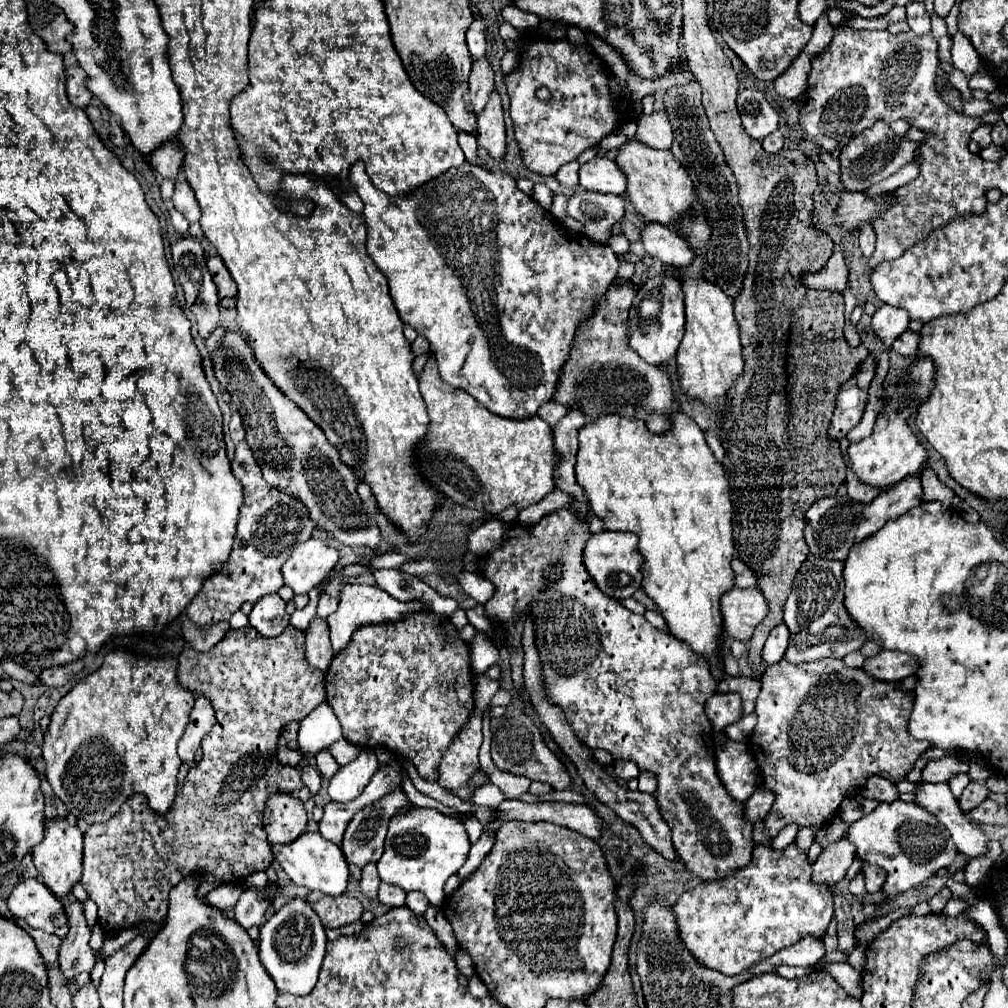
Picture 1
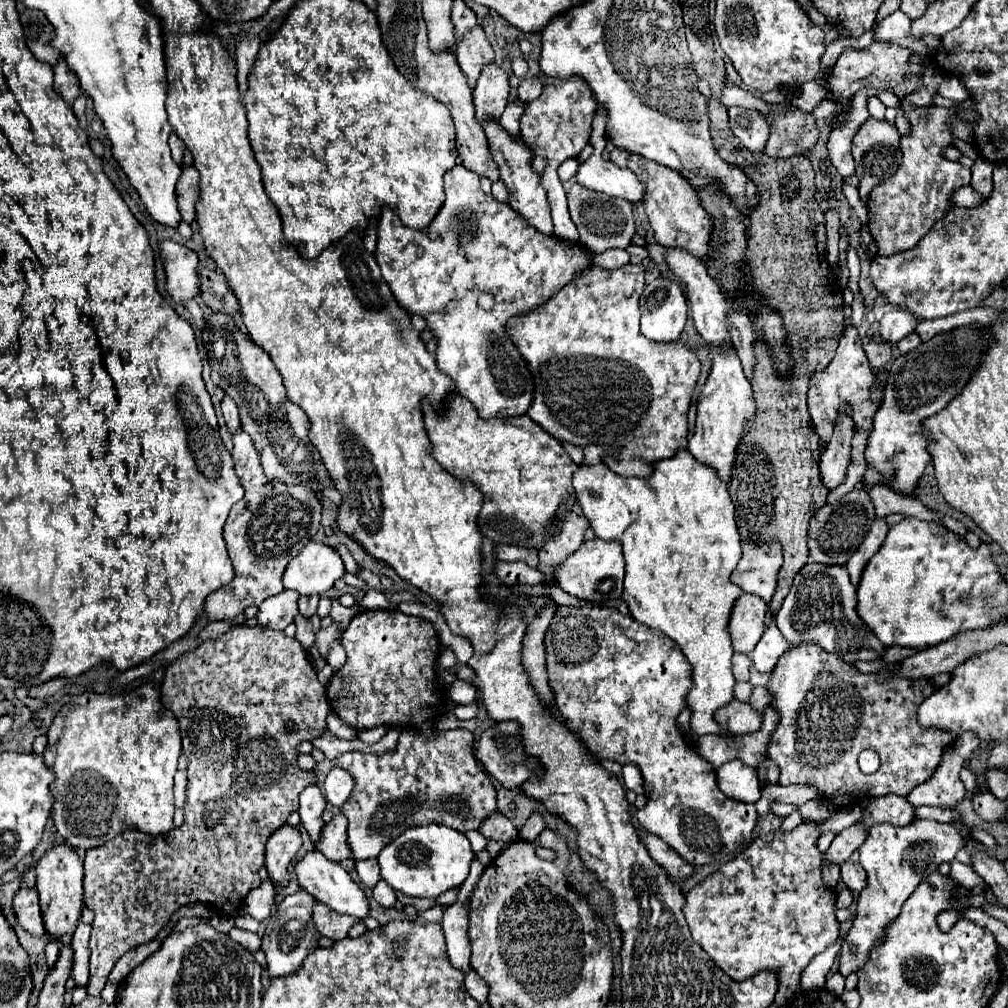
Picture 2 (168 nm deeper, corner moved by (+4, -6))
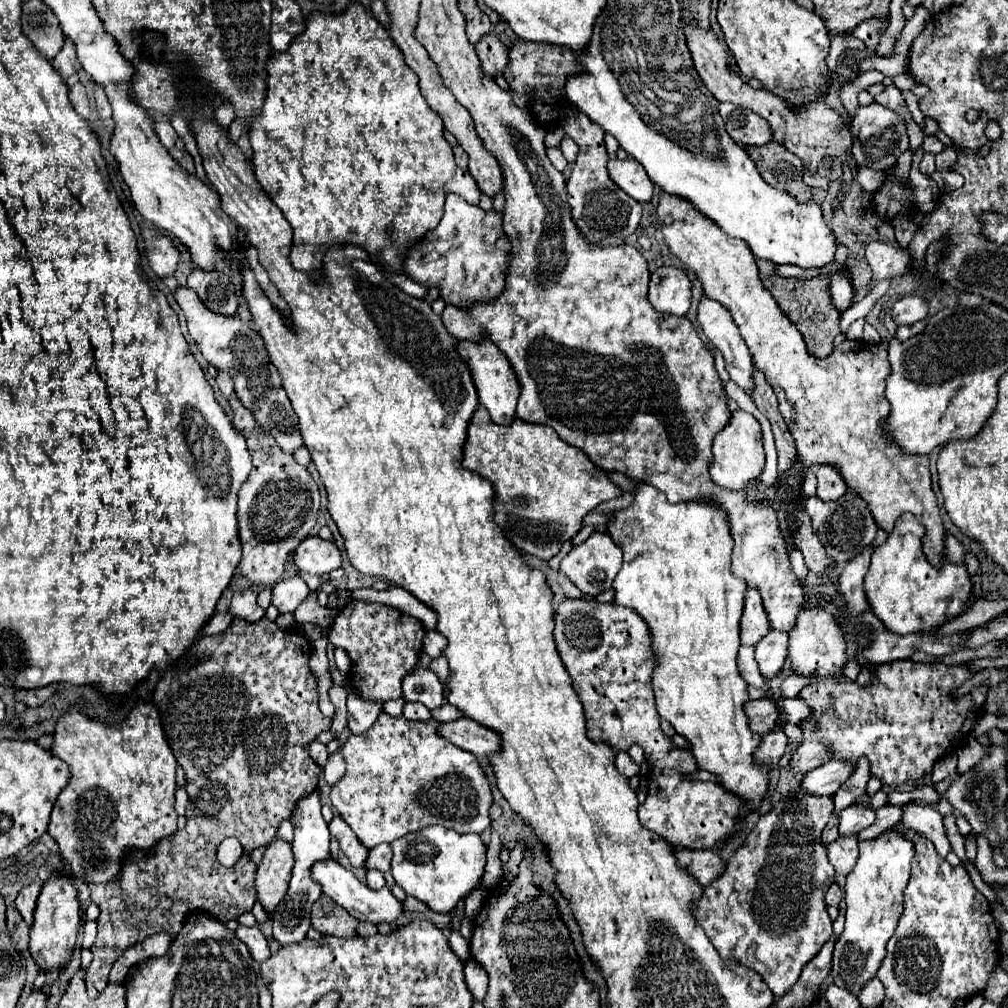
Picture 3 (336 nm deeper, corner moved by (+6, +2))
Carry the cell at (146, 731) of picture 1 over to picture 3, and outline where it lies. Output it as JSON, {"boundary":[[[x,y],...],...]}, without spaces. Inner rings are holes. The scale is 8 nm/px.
{"boundary":[[[141,701],[121,725],[107,727],[71,709],[57,721],[53,739],[51,753],[71,767],[73,777],[55,803],[47,833],[57,841],[61,857],[71,867],[73,877],[79,877],[87,885],[111,883],[119,879],[121,865],[131,851],[151,851],[163,837],[177,831],[177,813],[173,809],[177,761],[165,741],[159,711],[153,703]]]}

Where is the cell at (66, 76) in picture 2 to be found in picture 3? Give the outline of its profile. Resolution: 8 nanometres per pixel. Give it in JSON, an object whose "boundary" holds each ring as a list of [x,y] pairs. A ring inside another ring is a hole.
{"boundary":[[[65,41],[63,49],[61,49],[61,51],[57,53],[57,57],[53,59],[53,67],[55,67],[55,71],[57,71],[63,79],[75,75],[75,73],[81,69],[81,65],[79,65],[79,61],[77,61],[77,55],[75,55],[75,47],[71,45],[71,41]]]}

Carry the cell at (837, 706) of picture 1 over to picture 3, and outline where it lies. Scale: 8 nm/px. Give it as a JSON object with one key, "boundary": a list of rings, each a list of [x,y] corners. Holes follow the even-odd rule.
{"boundary":[[[821,607],[801,609],[797,615],[797,625],[789,633],[789,661],[793,663],[793,671],[797,675],[817,675],[817,681],[805,687],[799,697],[811,705],[813,717],[803,721],[803,743],[795,751],[791,759],[791,769],[795,773],[807,773],[831,759],[847,759],[857,761],[865,755],[871,761],[871,775],[881,779],[883,785],[903,785],[917,779],[927,779],[933,771],[935,761],[945,757],[947,753],[955,751],[957,745],[971,735],[975,721],[981,715],[987,697],[987,685],[979,685],[965,693],[963,697],[951,697],[959,685],[975,677],[977,671],[969,671],[967,663],[959,665],[945,665],[945,663],[919,663],[911,659],[903,661],[889,661],[877,667],[875,683],[867,687],[859,687],[855,681],[849,681],[841,675],[841,667],[847,663],[847,643],[841,635],[841,629],[835,617]]]}

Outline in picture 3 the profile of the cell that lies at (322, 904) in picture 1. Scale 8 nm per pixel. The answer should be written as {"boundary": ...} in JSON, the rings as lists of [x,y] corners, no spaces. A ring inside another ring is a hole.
{"boundary":[[[321,897],[315,901],[311,909],[311,925],[321,935],[335,937],[355,937],[357,935],[357,919],[351,917],[341,905],[335,905],[329,897]]]}

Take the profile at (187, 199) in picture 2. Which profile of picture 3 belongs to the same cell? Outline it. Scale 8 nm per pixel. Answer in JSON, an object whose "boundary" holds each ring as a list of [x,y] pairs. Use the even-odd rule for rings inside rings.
{"boundary":[[[169,149],[169,155],[171,155],[171,157],[173,157],[173,159],[175,159],[175,161],[177,161],[181,167],[185,167],[185,169],[187,169],[191,175],[195,173],[193,159],[191,159],[191,155],[189,155],[185,149],[183,149],[183,151],[181,151],[181,149]]]}

